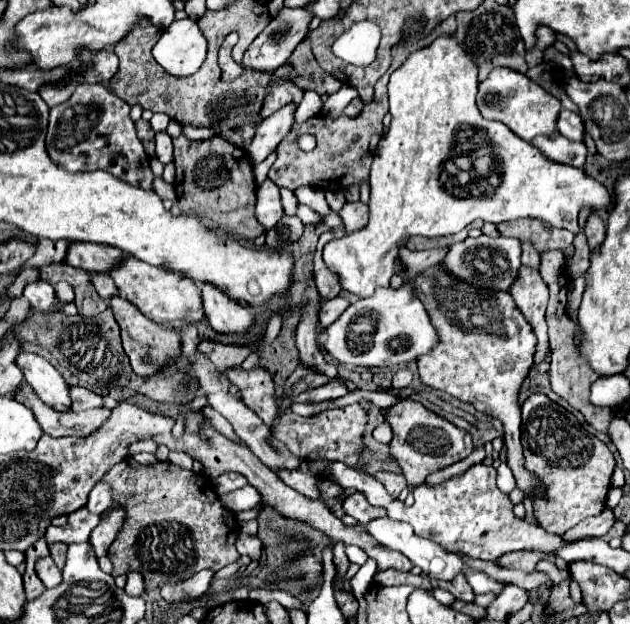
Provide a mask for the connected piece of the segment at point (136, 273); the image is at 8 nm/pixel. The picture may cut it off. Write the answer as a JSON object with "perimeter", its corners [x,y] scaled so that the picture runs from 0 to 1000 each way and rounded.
{"perimeter":[[[197,409],[194,421],[187,421],[187,428],[178,428],[175,444],[181,447],[190,473],[213,486],[235,511],[248,518],[276,518],[279,524],[283,518],[311,518],[324,511],[317,460],[305,447],[289,444],[279,434],[270,434],[263,428],[241,428],[229,418],[219,418],[213,409]]]}

